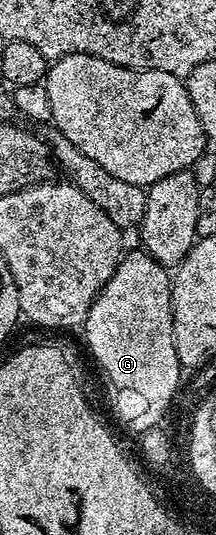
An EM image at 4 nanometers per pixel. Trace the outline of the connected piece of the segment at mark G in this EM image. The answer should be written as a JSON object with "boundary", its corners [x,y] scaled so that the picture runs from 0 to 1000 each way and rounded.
{"boundary":[[[588,473],[528,505],[500,531],[481,531],[481,538],[407,576],[389,619],[398,617],[398,647],[454,682],[449,697],[509,707],[509,736],[528,736],[528,759],[546,759],[546,776],[565,789],[602,789],[620,804],[657,804],[657,796],[694,796],[694,789],[713,789],[713,781],[750,774],[769,751],[787,751],[787,736],[806,736],[806,707],[852,701],[852,686],[806,684],[806,675],[829,667],[801,643],[792,507],[690,475],[634,473]]]}

